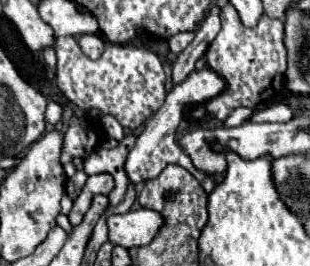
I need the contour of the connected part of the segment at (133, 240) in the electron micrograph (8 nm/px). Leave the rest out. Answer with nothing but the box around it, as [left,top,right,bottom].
[107,210,163,248]

